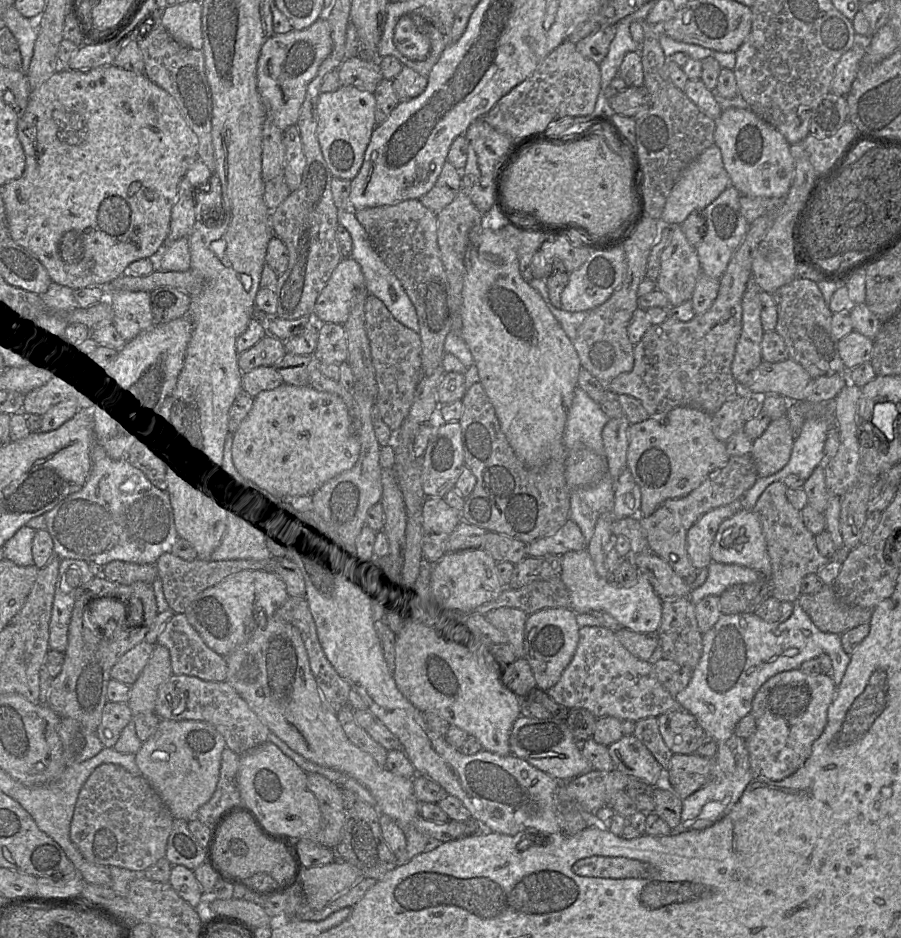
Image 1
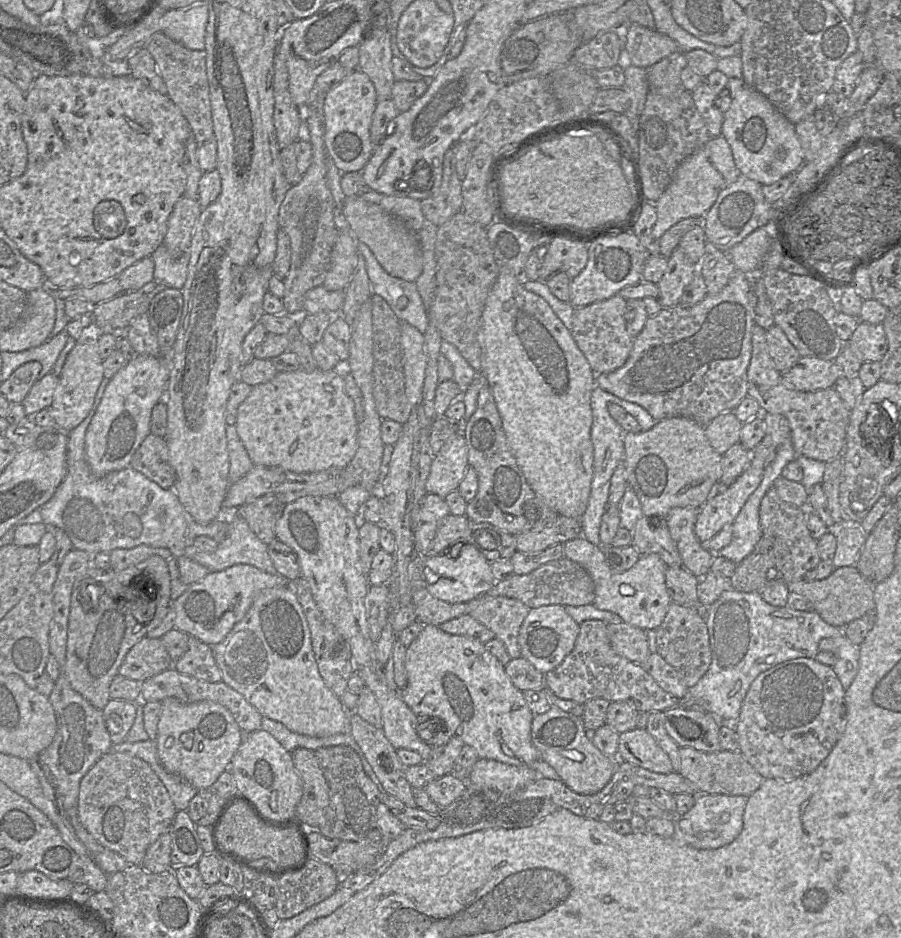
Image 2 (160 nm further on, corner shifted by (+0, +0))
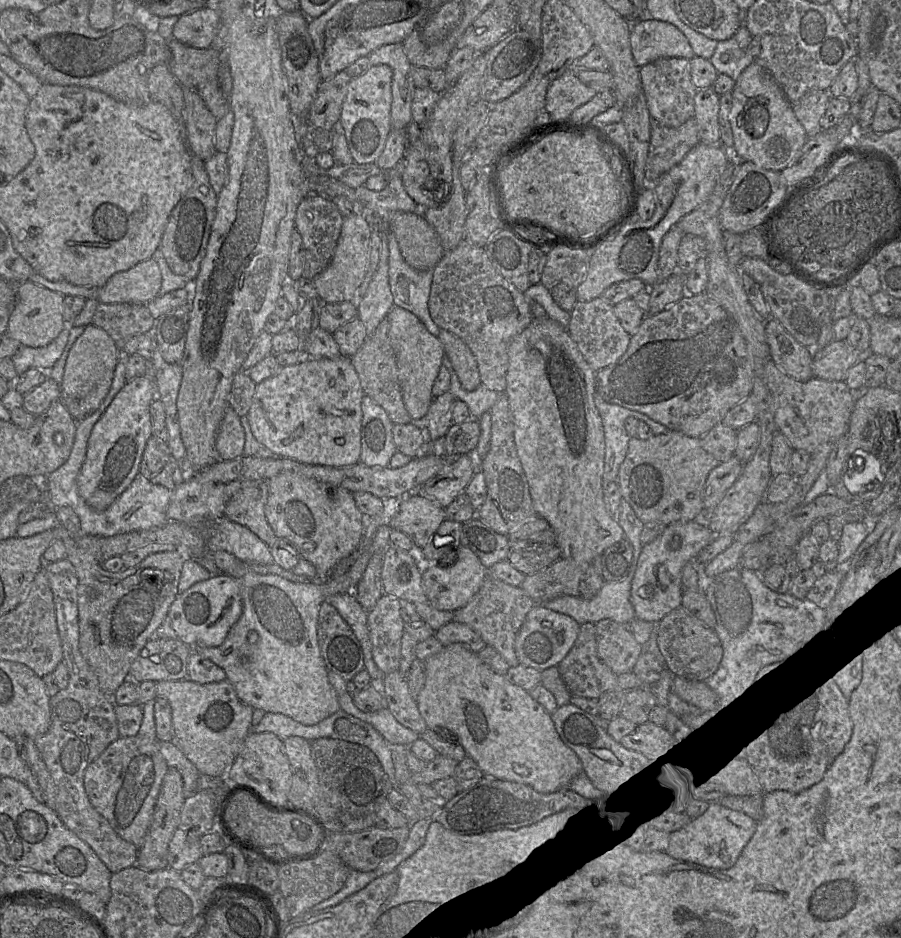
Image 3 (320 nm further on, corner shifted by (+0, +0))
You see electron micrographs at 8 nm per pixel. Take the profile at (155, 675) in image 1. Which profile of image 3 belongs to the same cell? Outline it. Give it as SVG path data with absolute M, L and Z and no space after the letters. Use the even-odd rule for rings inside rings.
M223 550L215 551L210 555L221 573L239 581L243 611L222 644L191 647L191 652L198 651L203 657L221 667L239 700L254 709L261 709L265 713L284 714L306 726L315 725L341 709L335 689L329 682L328 669L322 658L317 638L319 609L322 601L325 600L319 581L299 583L275 574L258 574L250 569L249 564Z

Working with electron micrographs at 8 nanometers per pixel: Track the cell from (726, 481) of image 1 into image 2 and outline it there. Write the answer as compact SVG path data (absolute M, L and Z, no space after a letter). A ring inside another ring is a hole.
M676 507L665 517L670 535L682 559L682 566L697 578L710 570L716 556L698 540L694 525L700 508Z

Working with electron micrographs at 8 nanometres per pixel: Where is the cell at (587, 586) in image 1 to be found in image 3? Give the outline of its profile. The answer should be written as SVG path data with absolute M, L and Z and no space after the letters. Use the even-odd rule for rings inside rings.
M704 520L674 522L664 527L655 540L642 546L630 597L635 618L658 623L668 613L681 607L684 591L681 582L683 567L689 562L695 562L699 552L715 536Z

